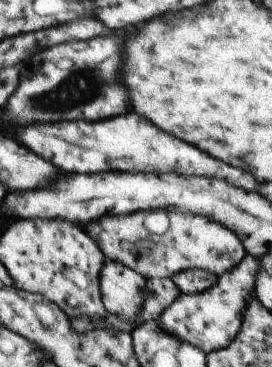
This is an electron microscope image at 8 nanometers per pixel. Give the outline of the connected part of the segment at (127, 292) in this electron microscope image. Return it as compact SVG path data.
M107 258L99 279L101 299L106 311L125 321L135 321L145 301L147 280L133 269Z

